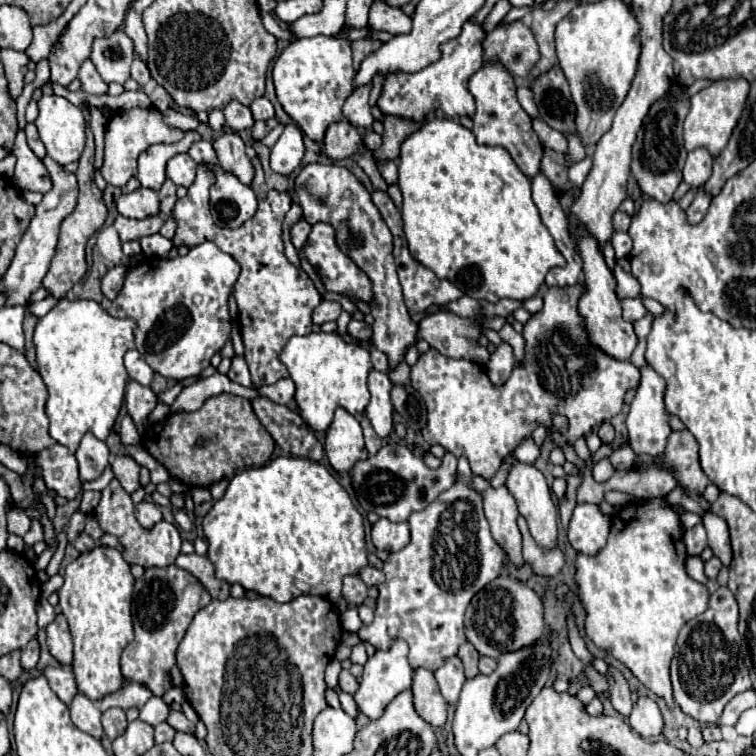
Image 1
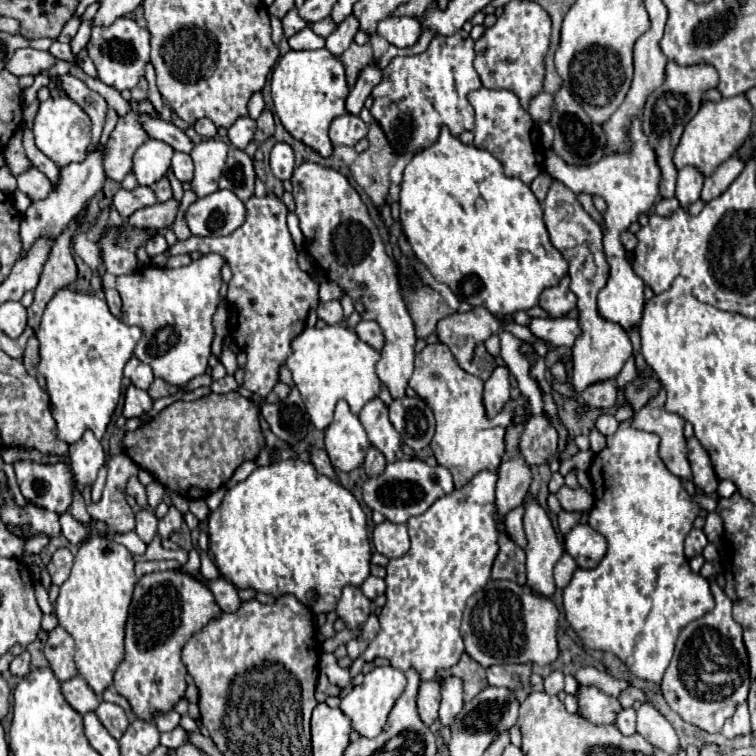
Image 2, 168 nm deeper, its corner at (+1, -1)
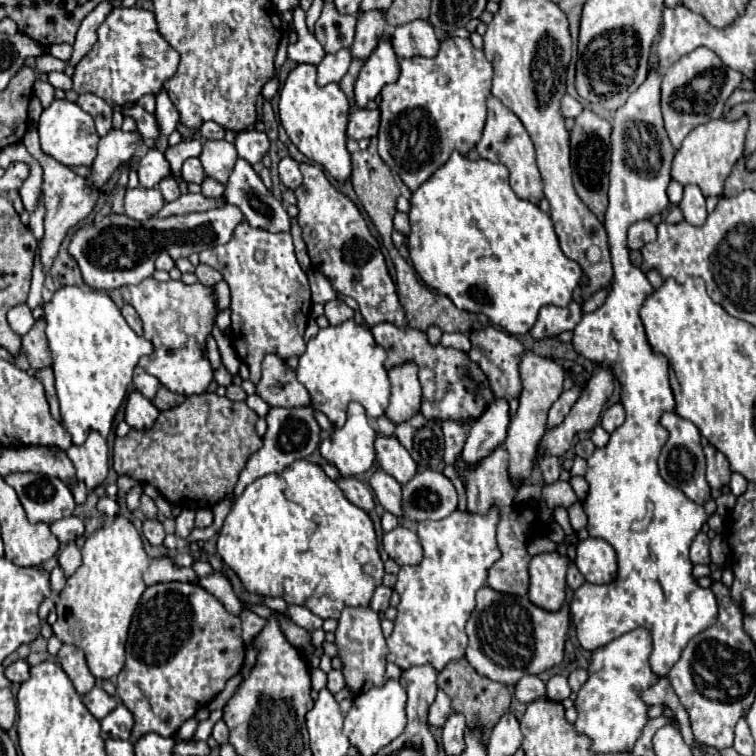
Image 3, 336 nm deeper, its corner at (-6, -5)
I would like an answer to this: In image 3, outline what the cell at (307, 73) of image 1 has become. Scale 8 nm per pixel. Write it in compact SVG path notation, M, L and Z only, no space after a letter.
M297 64L283 88L279 100L279 116L281 124L291 138L291 142L311 160L321 164L335 180L347 180L351 176L351 158L345 148L347 136L347 116L349 116L349 102L339 84L319 86L317 82L317 66L315 64Z

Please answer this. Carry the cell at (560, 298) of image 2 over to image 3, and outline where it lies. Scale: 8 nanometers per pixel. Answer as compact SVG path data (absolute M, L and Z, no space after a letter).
M571 300L569 306L561 308L561 306L543 306L539 312L539 318L535 322L535 326L531 328L531 334L535 338L545 338L545 336L555 336L567 330L573 330L581 320L581 306Z

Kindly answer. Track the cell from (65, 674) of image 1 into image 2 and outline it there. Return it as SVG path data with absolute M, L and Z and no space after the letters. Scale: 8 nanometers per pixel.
M74 676L72 680L62 682L62 694L68 700L68 704L80 714L94 712L100 706L98 696L94 694L94 690L86 684L82 676Z

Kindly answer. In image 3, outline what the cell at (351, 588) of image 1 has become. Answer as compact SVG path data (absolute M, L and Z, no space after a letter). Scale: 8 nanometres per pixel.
M351 606L341 612L339 626L335 630L335 644L339 648L339 656L343 660L343 674L347 680L347 686L361 694L371 686L381 686L385 682L385 656L387 656L387 644L381 634L381 620L379 614L373 612L369 606Z

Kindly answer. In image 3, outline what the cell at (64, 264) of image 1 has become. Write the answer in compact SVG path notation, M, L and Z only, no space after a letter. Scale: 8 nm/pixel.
M43 316L21 338L21 346L23 346L27 360L31 362L31 368L51 366L51 354L49 354L49 346L47 346L47 336L45 336L45 324L47 322L45 322L45 316Z

